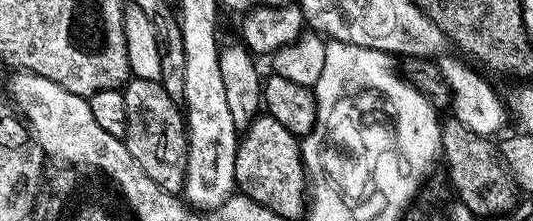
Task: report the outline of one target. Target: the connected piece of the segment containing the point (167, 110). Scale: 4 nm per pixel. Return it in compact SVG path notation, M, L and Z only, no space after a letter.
M128 78L122 88L125 97L125 125L127 132L121 137L129 153L157 181L163 191L179 195L183 189L183 173L187 170L187 129L185 115L180 104L169 93L165 93L159 81Z

